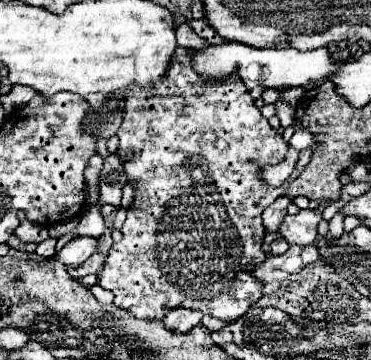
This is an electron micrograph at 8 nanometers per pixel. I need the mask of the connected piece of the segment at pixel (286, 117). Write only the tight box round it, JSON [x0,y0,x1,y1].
[276,89,294,129]

